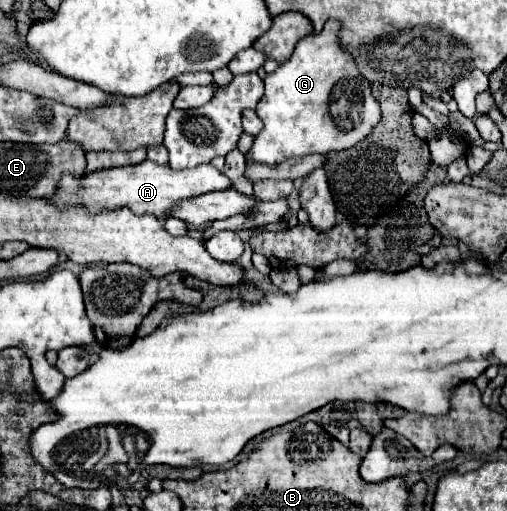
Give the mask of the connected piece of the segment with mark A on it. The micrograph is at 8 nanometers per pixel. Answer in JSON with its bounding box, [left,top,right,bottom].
[50,159,232,219]

